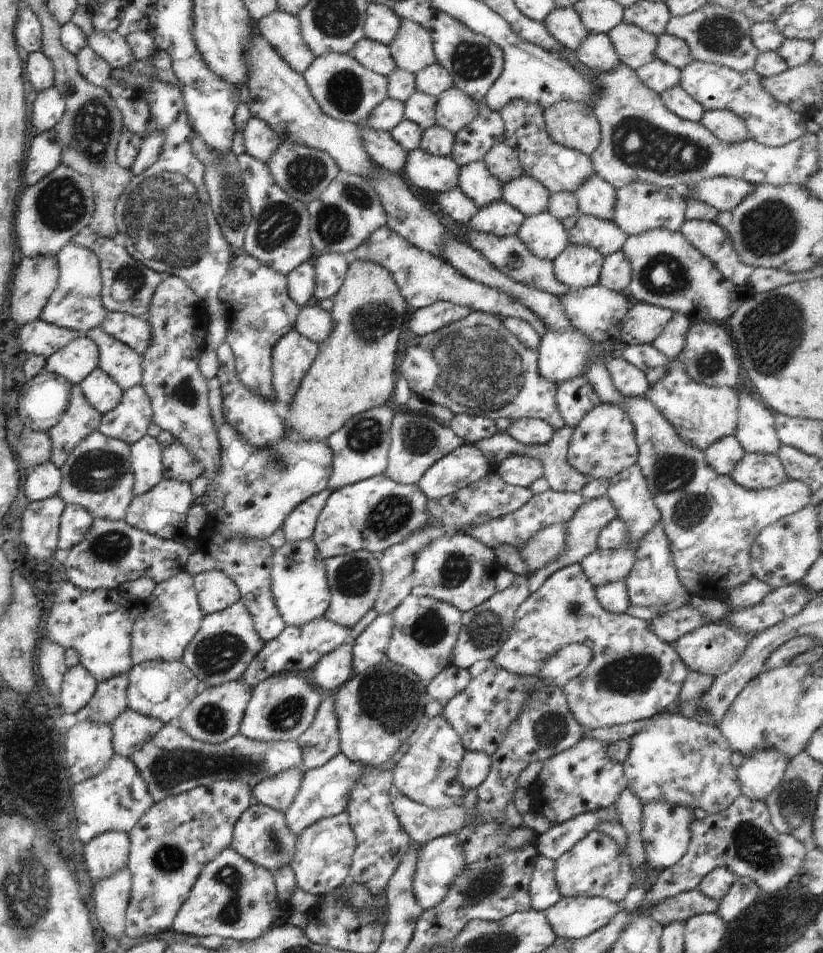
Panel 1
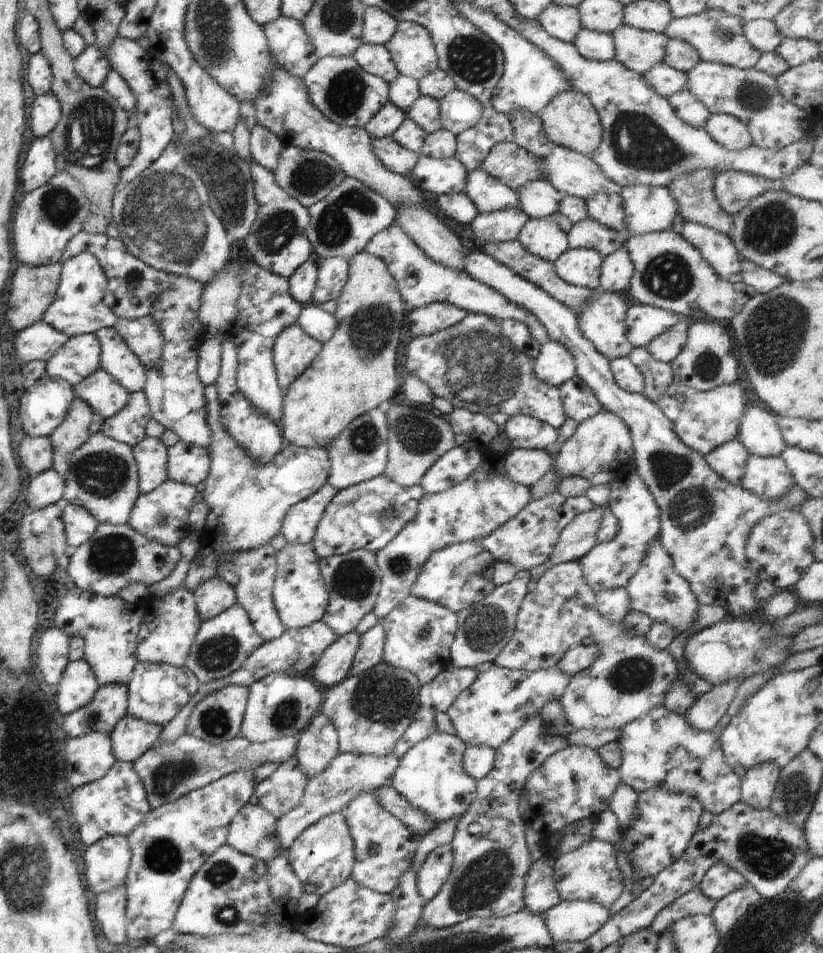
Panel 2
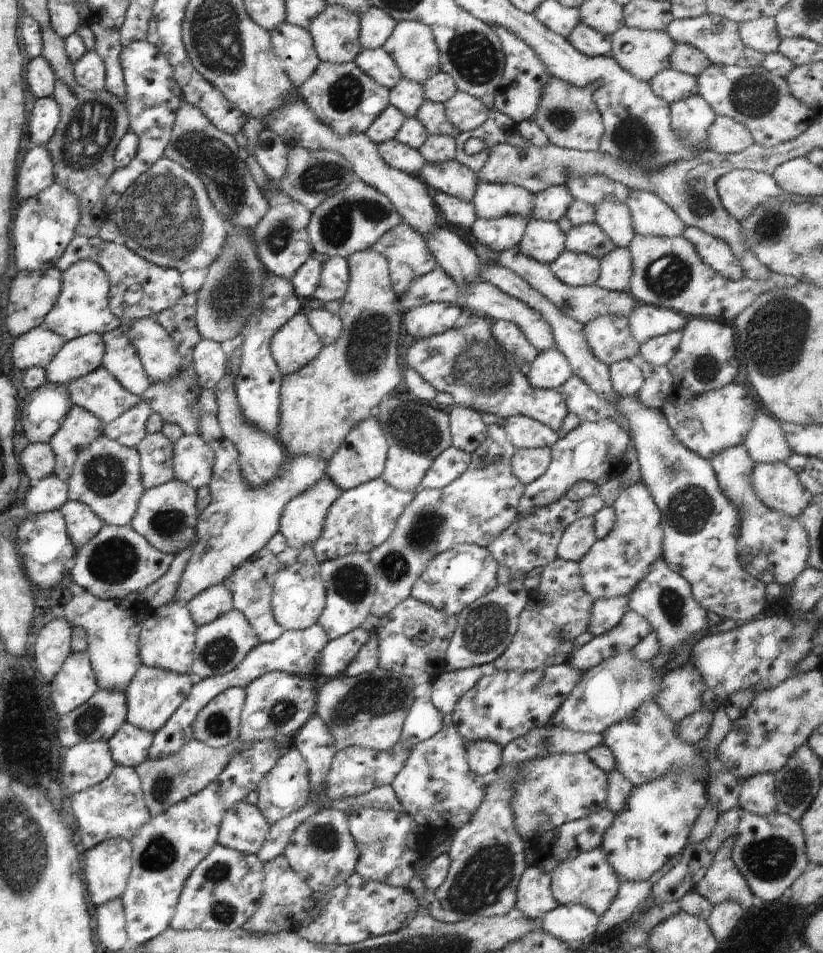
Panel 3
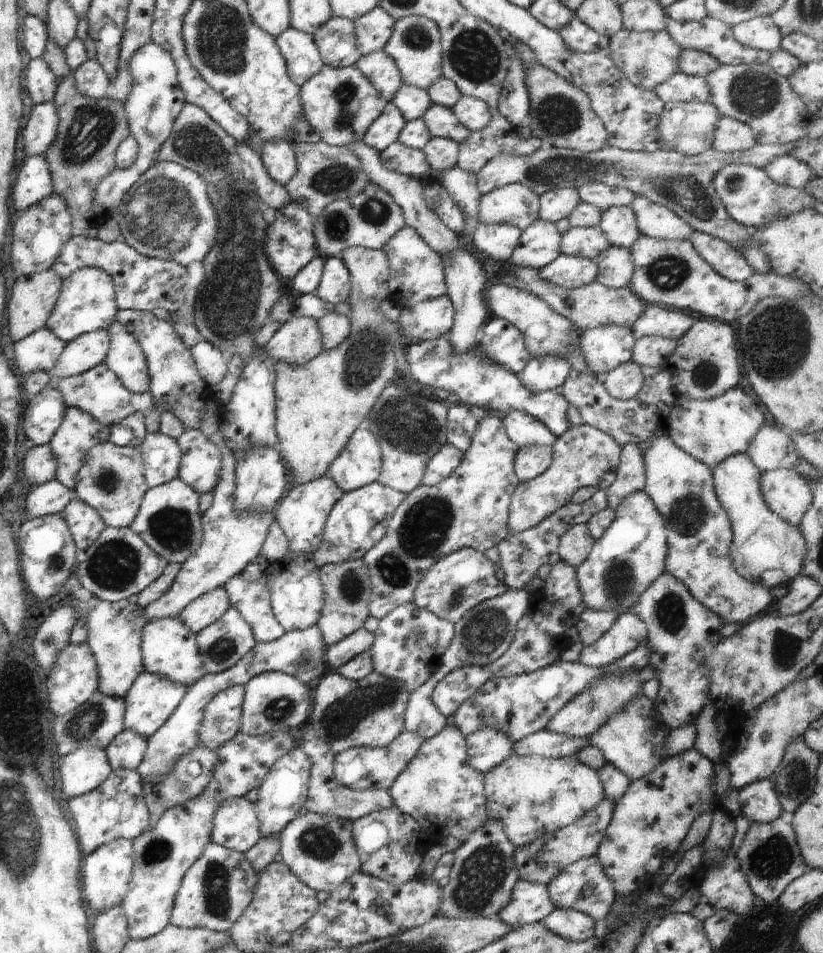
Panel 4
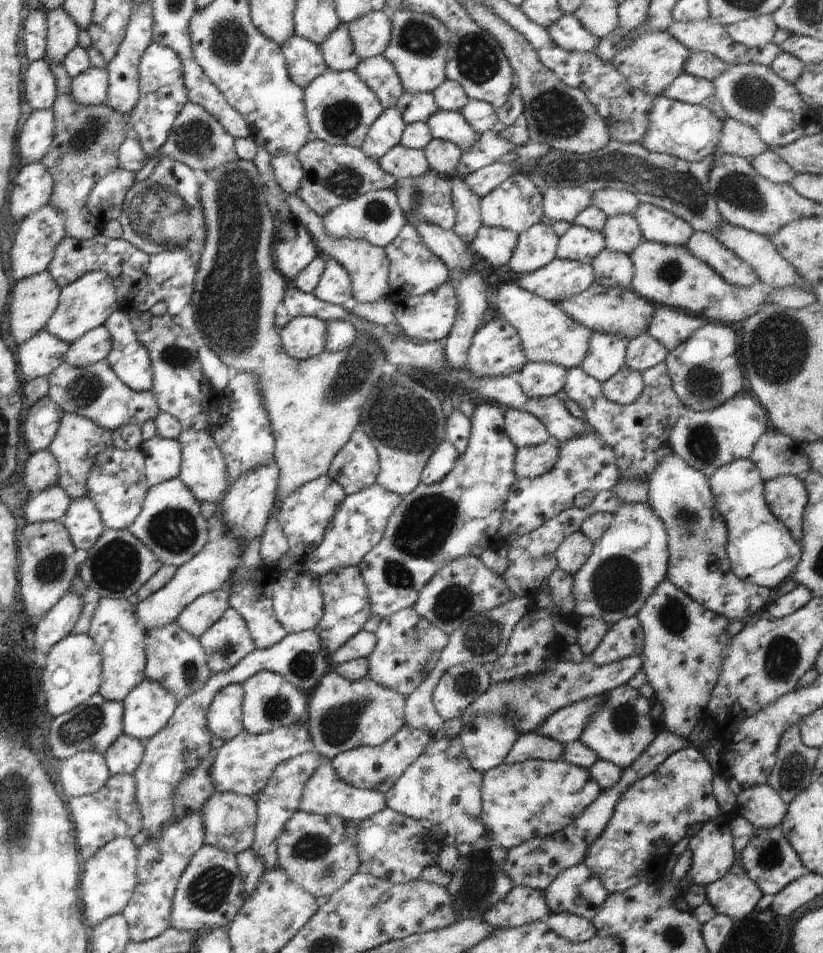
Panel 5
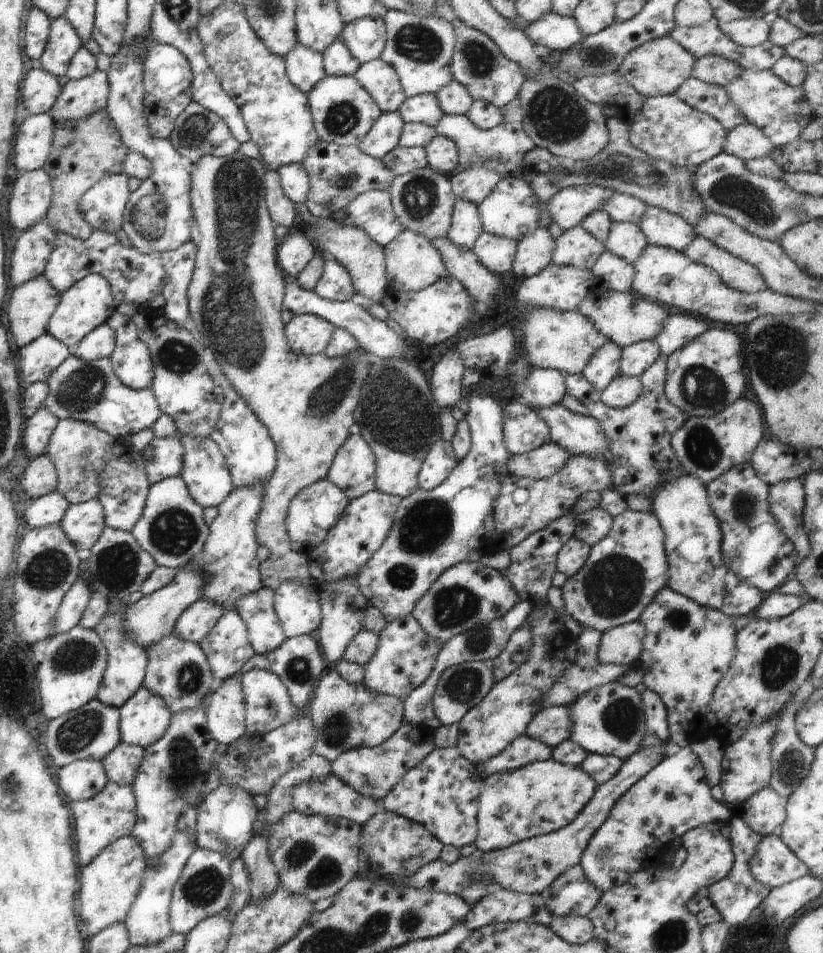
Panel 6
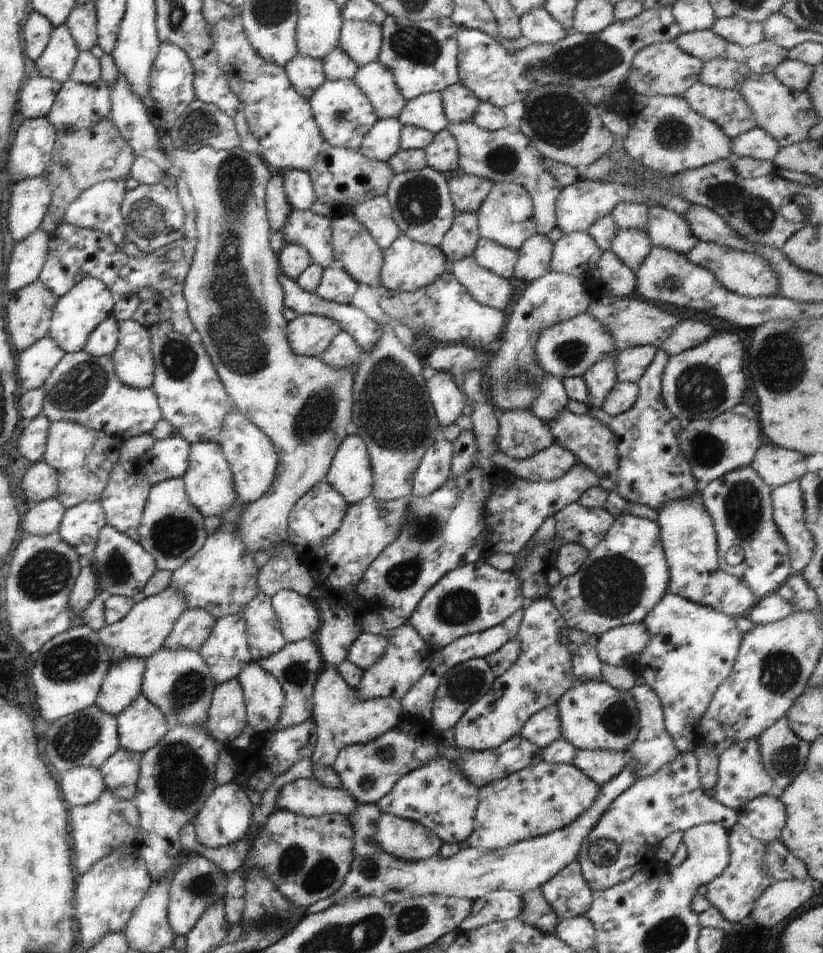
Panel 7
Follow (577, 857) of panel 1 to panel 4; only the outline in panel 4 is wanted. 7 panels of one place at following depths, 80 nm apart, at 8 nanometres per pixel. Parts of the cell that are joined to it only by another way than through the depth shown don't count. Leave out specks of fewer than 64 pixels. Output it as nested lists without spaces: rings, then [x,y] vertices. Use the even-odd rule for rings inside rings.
[[[596,855],[584,857],[573,862],[570,866],[564,867],[560,874],[557,874],[548,884],[550,900],[556,909],[574,909],[587,914],[590,918],[602,920],[610,912],[612,903],[618,896],[614,890],[612,881],[603,871]]]

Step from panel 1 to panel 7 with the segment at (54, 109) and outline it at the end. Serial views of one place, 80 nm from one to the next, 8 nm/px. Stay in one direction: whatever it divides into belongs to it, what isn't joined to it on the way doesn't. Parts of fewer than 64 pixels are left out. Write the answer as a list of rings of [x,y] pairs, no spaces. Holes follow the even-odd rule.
[[[47,117],[26,119],[7,150],[7,170],[14,183],[40,177],[52,160],[56,132]]]

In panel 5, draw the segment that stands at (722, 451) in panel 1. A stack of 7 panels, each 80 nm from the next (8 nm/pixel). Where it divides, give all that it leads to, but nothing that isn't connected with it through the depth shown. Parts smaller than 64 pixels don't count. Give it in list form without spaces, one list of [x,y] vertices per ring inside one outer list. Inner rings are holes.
[[[750,459],[733,460],[709,478],[716,510],[726,523],[728,538],[725,549],[731,571],[740,580],[775,591],[786,579],[792,578],[803,548],[768,508],[764,483]]]

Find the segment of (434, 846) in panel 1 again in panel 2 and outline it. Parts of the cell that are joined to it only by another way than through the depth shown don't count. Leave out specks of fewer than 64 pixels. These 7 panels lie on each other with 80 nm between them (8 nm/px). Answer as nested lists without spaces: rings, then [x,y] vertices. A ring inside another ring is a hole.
[[[451,844],[435,848],[417,872],[417,889],[423,900],[430,902],[440,892],[453,867]]]

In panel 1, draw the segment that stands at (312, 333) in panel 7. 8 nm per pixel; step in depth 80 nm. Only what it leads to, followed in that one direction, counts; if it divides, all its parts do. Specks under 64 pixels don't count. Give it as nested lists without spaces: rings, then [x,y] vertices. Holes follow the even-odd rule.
[[[295,329],[282,336],[272,350],[272,390],[275,402],[292,404],[294,394],[313,367],[319,345],[300,336]]]

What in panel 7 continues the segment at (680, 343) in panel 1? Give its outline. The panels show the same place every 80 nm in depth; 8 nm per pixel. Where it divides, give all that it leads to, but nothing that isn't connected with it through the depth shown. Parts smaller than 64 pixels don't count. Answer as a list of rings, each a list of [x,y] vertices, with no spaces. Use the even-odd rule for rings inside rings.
[[[640,345],[626,347],[615,354],[616,378],[620,382],[635,383],[640,380],[654,355],[656,347]]]

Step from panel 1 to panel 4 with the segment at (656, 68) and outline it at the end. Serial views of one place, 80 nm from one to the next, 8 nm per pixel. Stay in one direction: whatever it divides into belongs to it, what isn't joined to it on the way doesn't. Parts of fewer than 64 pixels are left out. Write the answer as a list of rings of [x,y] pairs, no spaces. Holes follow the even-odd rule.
[[[682,72],[676,73],[666,82],[659,84],[654,92],[665,103],[677,103],[680,101],[711,103],[711,92],[709,91],[706,79]]]

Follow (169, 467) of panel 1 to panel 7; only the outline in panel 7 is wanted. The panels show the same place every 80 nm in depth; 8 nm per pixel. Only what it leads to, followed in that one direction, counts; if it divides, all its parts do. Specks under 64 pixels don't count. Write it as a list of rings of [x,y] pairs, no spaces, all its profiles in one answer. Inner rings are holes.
[[[199,442],[189,445],[188,470],[182,477],[185,482],[186,494],[203,518],[222,517],[239,500],[231,466],[218,443]]]

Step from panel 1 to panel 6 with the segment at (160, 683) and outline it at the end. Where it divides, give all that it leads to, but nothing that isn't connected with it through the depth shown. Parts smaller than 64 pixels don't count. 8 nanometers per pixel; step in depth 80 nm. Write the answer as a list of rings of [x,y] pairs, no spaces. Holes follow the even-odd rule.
[[[144,687],[137,690],[119,711],[121,741],[144,750],[164,736],[173,715],[163,699]]]

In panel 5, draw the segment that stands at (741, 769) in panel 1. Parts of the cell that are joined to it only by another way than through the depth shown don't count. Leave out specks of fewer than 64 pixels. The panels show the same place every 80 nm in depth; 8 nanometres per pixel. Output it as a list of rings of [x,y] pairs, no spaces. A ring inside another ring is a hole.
[[[770,785],[743,790],[737,796],[734,815],[744,817],[756,829],[773,829],[784,820],[787,806]]]

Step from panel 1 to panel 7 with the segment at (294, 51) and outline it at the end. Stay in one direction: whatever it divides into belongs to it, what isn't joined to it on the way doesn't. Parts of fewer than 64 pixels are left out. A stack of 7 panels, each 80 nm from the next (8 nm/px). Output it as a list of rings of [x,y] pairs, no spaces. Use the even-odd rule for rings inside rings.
[[[298,53],[286,66],[286,74],[292,88],[306,100],[326,82],[321,60]]]

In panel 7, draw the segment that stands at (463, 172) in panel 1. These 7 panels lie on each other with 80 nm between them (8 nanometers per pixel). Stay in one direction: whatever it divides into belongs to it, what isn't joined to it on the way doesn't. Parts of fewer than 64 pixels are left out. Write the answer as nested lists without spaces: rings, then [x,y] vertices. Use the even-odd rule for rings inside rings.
[[[516,183],[492,185],[476,212],[476,218],[481,238],[497,242],[500,246],[505,246],[516,252],[520,250],[524,242],[537,233],[531,196],[523,186]]]

